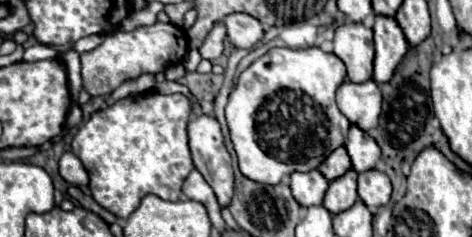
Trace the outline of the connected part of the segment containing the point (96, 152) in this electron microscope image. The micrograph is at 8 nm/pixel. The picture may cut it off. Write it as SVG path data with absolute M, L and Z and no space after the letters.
M156 90L118 100L114 106L94 112L92 118L78 128L72 140L72 152L82 160L90 176L90 192L94 200L122 220L126 220L128 214L136 210L144 194L156 194L172 202L180 200L182 182L194 170L190 148L188 148L188 134L186 134L188 120L190 120L190 100L184 94L162 96Z

